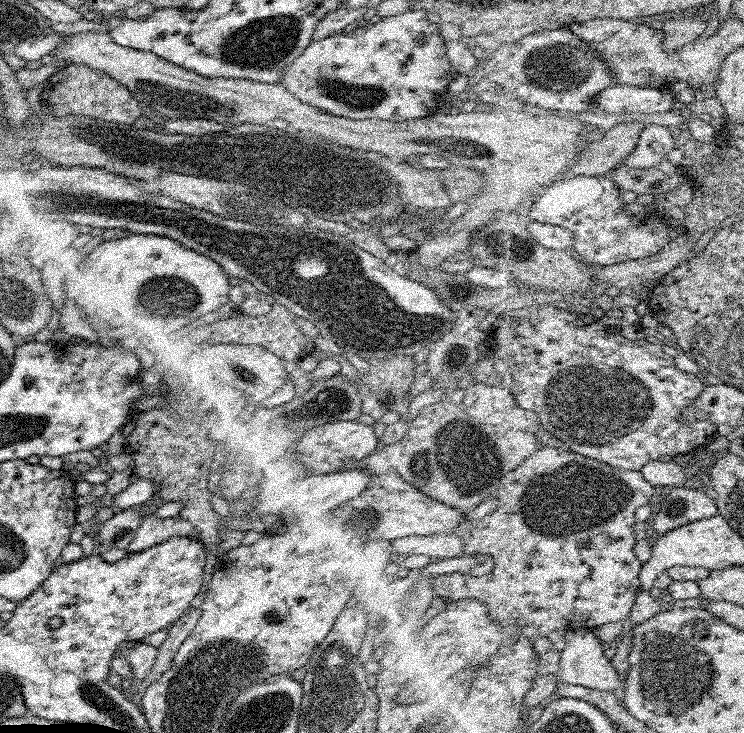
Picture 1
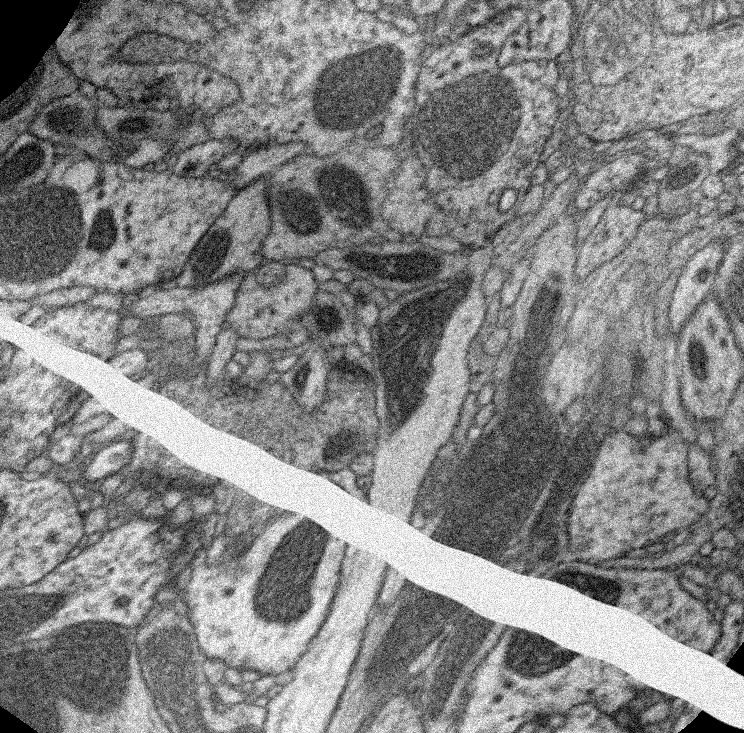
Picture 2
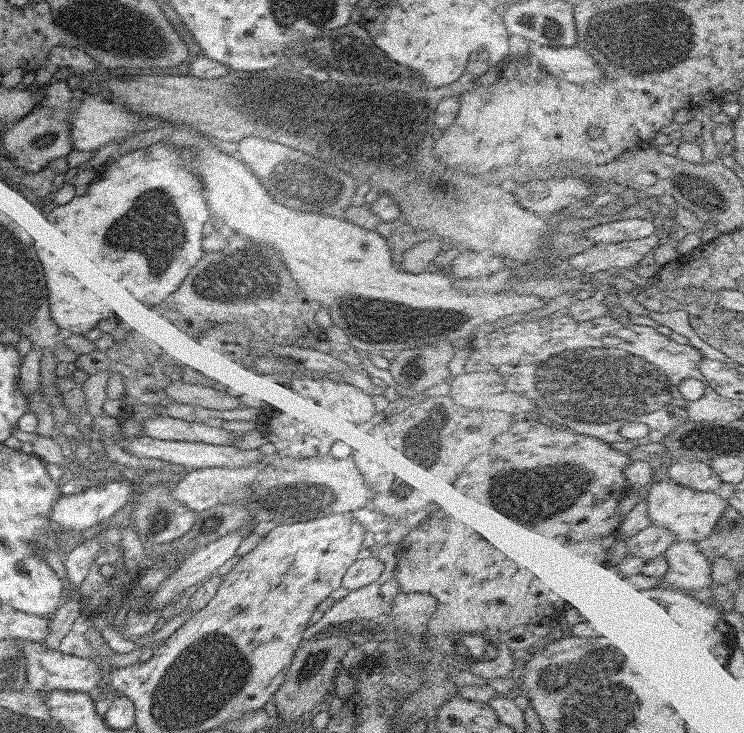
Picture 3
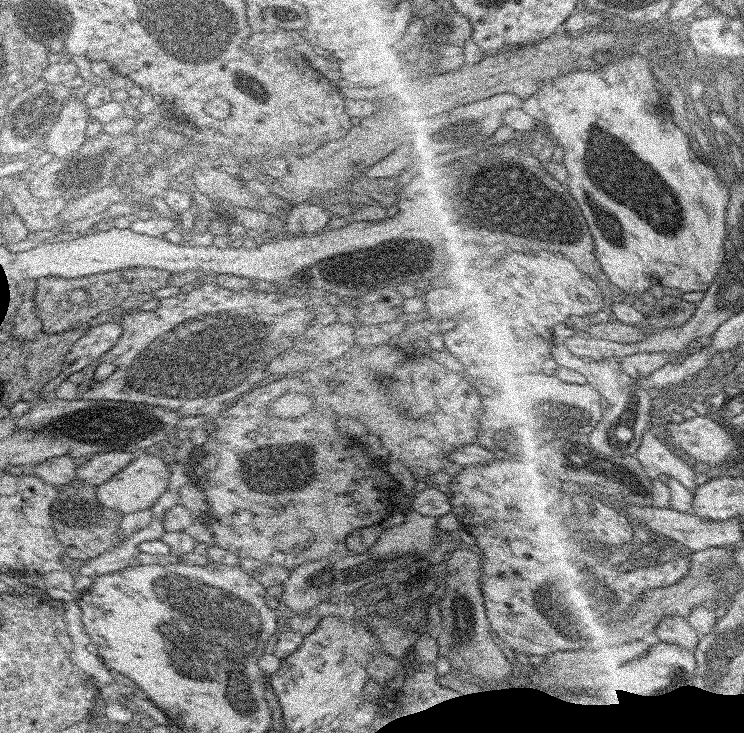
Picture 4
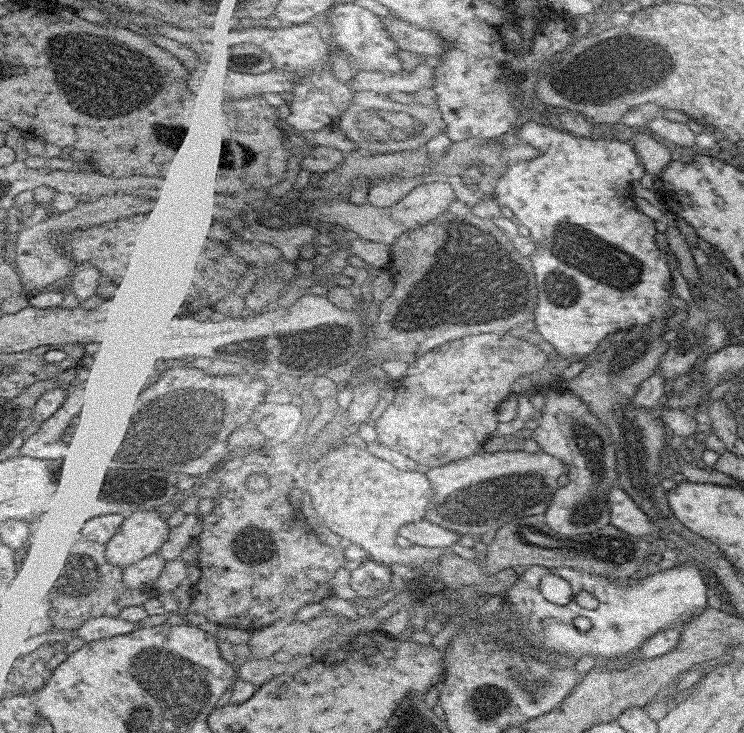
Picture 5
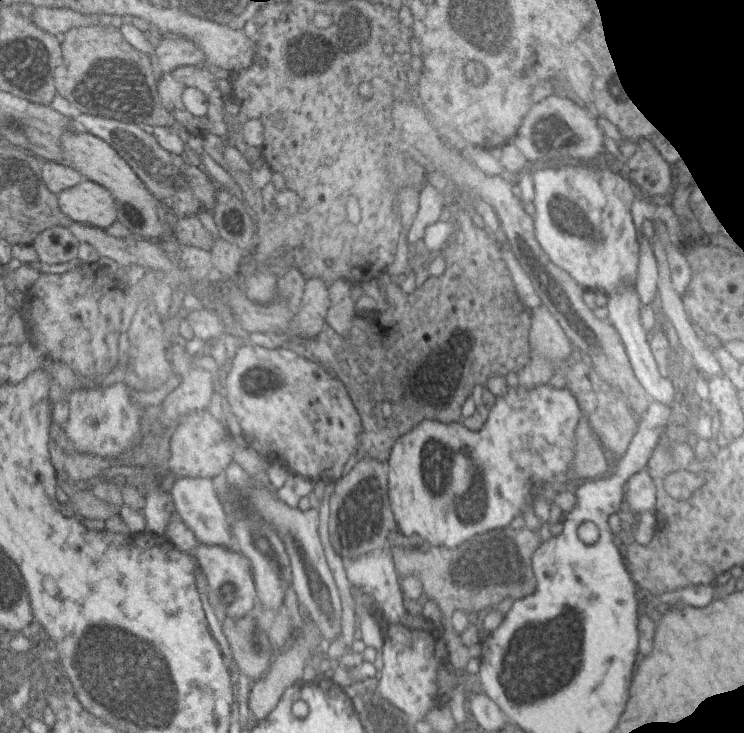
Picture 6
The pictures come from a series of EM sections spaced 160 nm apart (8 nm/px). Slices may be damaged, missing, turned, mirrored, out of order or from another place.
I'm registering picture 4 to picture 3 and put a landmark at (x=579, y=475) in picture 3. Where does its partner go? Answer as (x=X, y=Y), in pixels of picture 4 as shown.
(x=222, y=449)

